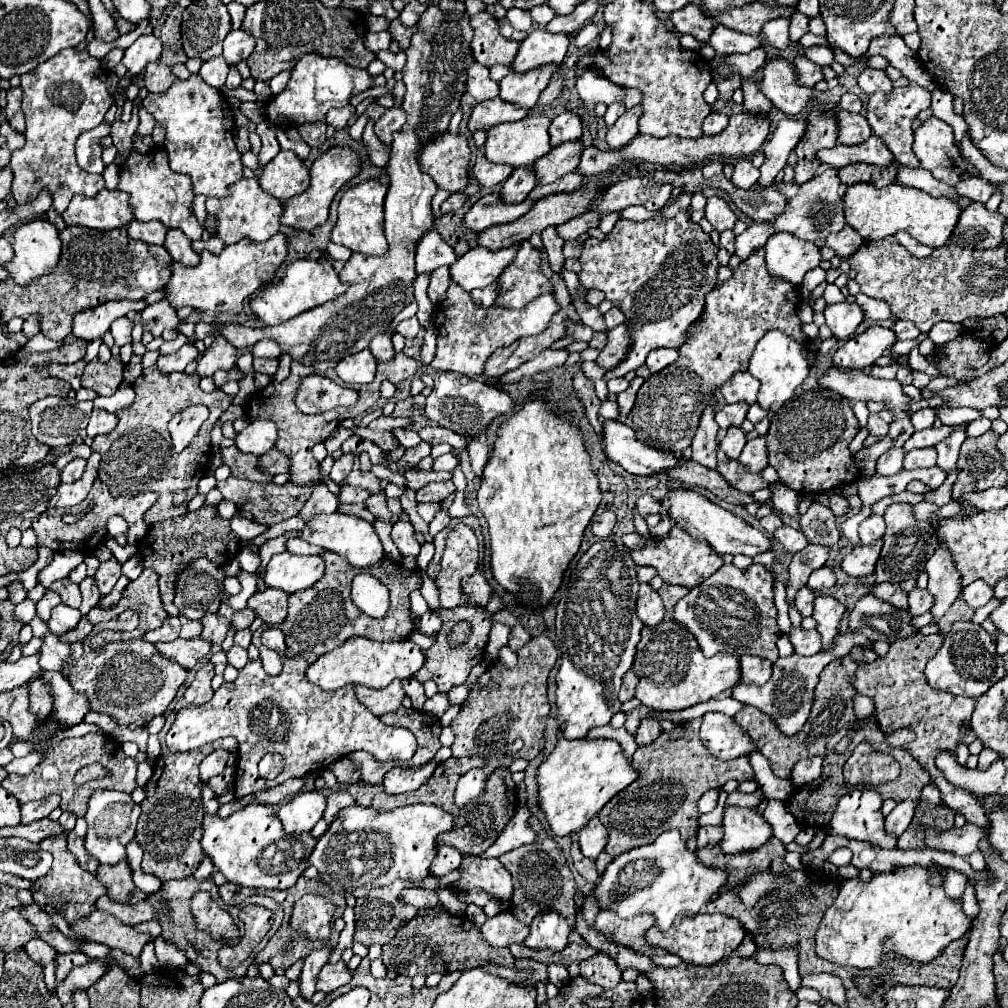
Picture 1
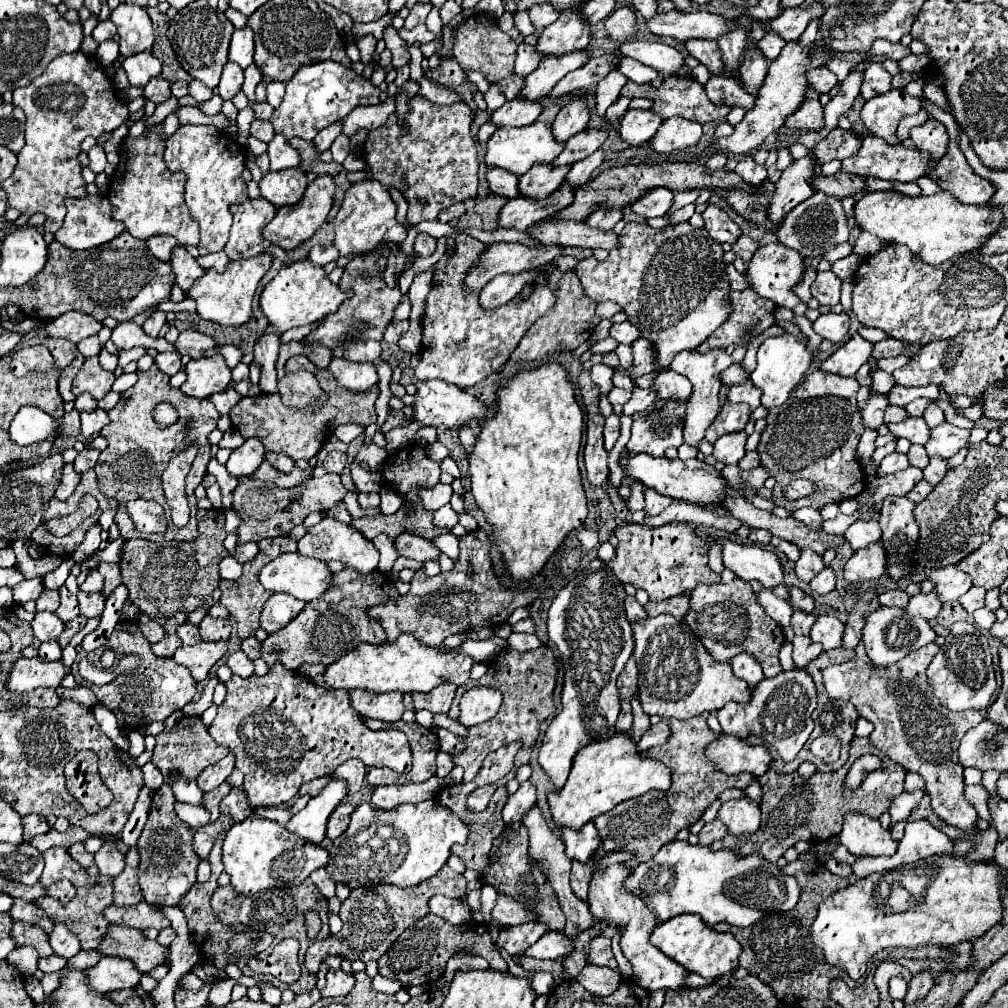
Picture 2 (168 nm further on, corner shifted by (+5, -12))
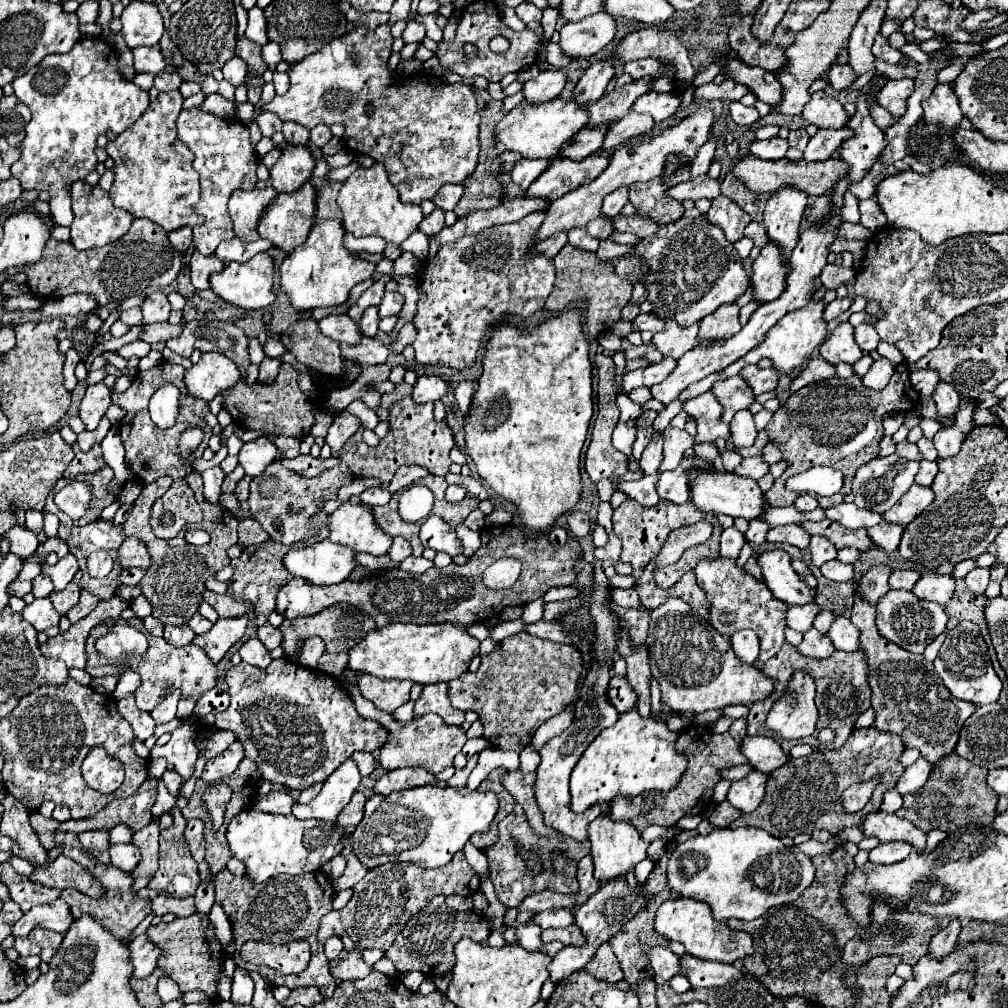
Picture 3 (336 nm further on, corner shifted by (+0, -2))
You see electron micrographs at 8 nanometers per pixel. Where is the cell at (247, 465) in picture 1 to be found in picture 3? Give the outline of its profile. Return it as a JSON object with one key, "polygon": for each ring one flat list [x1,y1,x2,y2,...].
{"polygon":[[403,398,391,406,389,434,381,440,379,446,369,448,365,442,359,442,359,444,353,444,353,446,347,446,345,450,341,450,341,456,337,454,337,456,331,456,327,460,313,458,311,454,307,454,307,456,299,454,297,458,291,458,291,460,285,458,283,466,301,474,301,476,307,476,307,478,319,476,323,470,333,468,337,464,347,464,355,476,365,476,365,478,375,476,381,482,391,482,393,474,403,464,407,464,407,466,417,464,417,466,427,468,435,476,445,476,449,472,449,466,451,466,449,452,453,446,455,446,455,440,453,440,451,428,445,422,435,422,435,418,433,418,433,402,415,404,411,398]]}

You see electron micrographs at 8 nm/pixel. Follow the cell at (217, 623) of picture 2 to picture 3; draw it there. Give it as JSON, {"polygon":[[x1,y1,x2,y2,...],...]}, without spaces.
{"polygon":[[205,592,203,594,203,600,209,602,219,618,237,618,237,616,243,616,247,612,247,606,239,600,235,600,233,596,227,596,227,594,215,594,215,592]]}

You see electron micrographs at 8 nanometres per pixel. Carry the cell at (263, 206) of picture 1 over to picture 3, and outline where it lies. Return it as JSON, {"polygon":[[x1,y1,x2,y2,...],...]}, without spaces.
{"polygon":[[267,186,263,190,235,190,229,200,229,214,235,226,235,236,239,240,253,242,259,238,257,222,265,208,275,200,275,188]]}

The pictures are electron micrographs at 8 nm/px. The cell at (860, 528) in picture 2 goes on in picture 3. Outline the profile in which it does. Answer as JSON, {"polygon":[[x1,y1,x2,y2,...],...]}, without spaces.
{"polygon":[[847,502,825,508,825,518,839,522,839,524,853,528,853,530,855,528,871,528,883,520,881,514,875,514,871,510,861,510,855,504,847,504]]}

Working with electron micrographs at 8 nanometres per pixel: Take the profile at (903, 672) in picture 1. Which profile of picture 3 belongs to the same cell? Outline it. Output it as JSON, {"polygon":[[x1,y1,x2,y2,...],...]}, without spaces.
{"polygon":[[855,594,851,622,861,630,861,650,869,662,869,686,873,690,871,702,877,714,875,728,899,734,907,748,919,748,921,756,931,764,935,764,939,756,953,752,959,728,973,714,975,704,951,696,951,692,943,686,943,680,939,680,933,664,923,656,911,654,885,640,875,626,875,606,859,594]]}

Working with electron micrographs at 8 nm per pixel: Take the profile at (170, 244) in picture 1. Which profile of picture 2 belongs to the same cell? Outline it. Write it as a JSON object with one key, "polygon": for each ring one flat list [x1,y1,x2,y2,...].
{"polygon":[[176,246,172,250,172,258,170,258,170,264,172,264,172,272,176,276,176,284,186,292,196,278,200,278,206,270,198,266,198,262,186,252,184,246]]}

